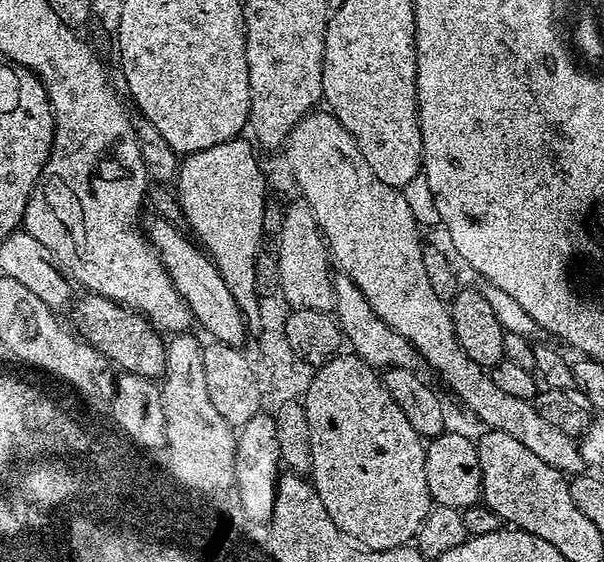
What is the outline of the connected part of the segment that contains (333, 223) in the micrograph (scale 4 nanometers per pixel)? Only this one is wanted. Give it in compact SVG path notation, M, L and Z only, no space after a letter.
M310 112L295 124L293 131L287 136L283 147L285 162L301 189L300 197L311 208L315 220L319 224L321 234L325 237L334 263L341 265L340 273L357 285L359 292L371 304L375 316L383 320L399 336L408 340L419 355L422 363L426 362L441 377L441 382L449 386L449 390L474 414L481 418L482 427L499 432L507 432L514 440L519 440L523 448L535 452L543 464L551 464L559 473L576 476L586 473L587 467L578 439L567 436L567 432L559 432L548 420L543 420L539 412L535 412L532 401L504 395L495 388L490 375L482 366L475 364L459 348L459 340L455 336L455 324L449 315L446 302L439 300L431 289L431 280L427 280L427 271L423 269L423 252L425 246L421 242L422 227L418 226L415 216L411 216L411 208L407 208L404 193L398 187L383 184L375 172L371 172L371 164L363 160L363 152L359 152L359 144L339 124L339 120L331 113Z

